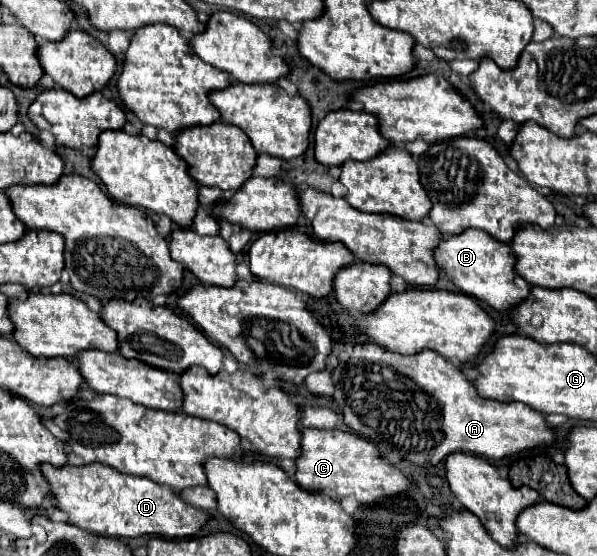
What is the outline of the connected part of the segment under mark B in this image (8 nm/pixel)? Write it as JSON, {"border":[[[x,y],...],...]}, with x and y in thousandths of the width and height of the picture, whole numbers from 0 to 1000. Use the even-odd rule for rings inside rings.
{"border":[[[786,414],[772,424],[745,424],[729,453],[729,468],[776,529],[802,536],[836,561],[866,554],[876,540],[883,540],[889,525],[889,511],[879,507],[863,486],[866,464],[859,460],[856,442],[826,432],[826,424],[819,424],[816,417]]]}

